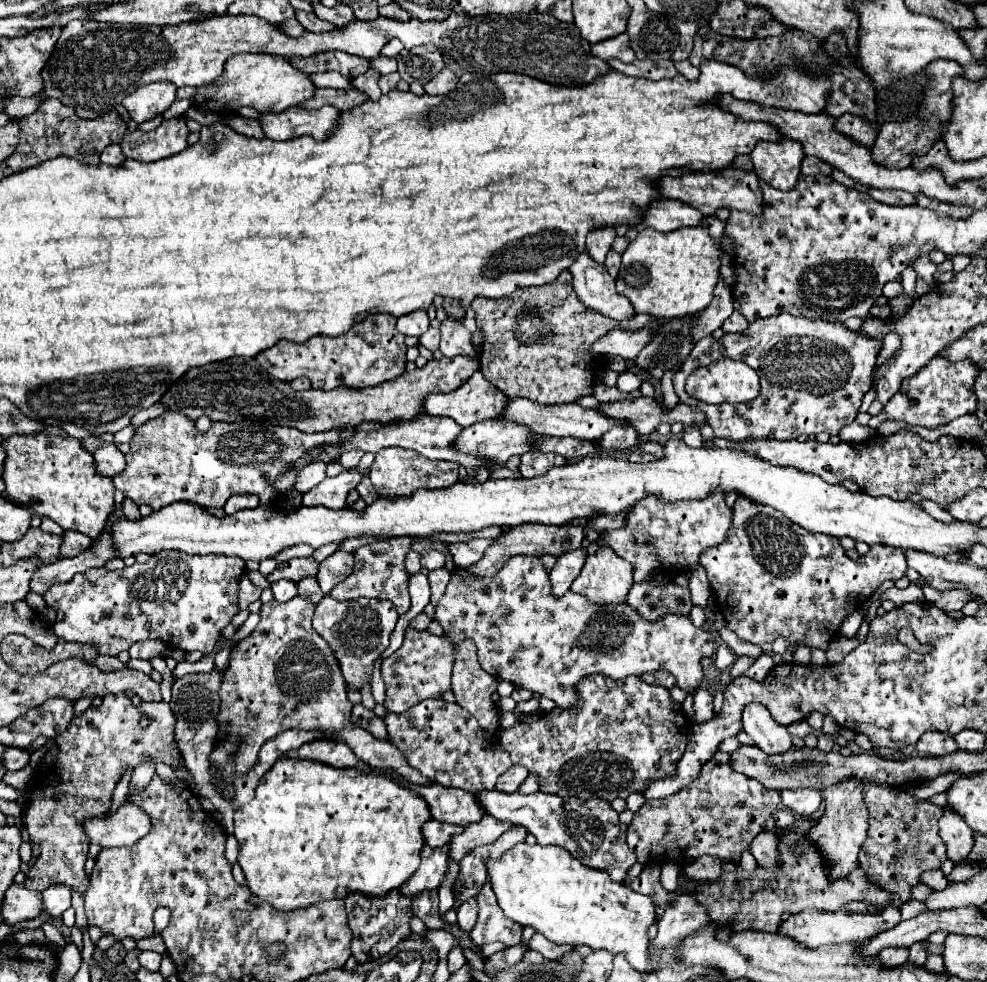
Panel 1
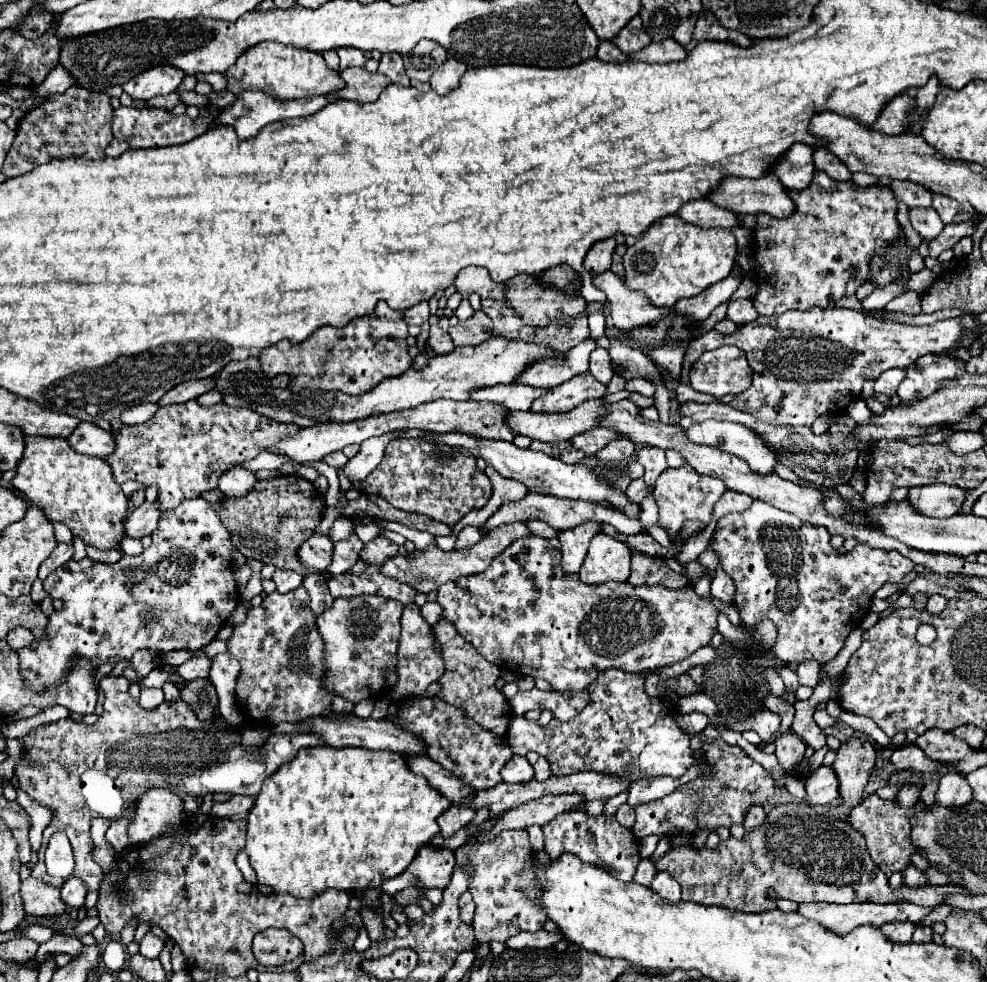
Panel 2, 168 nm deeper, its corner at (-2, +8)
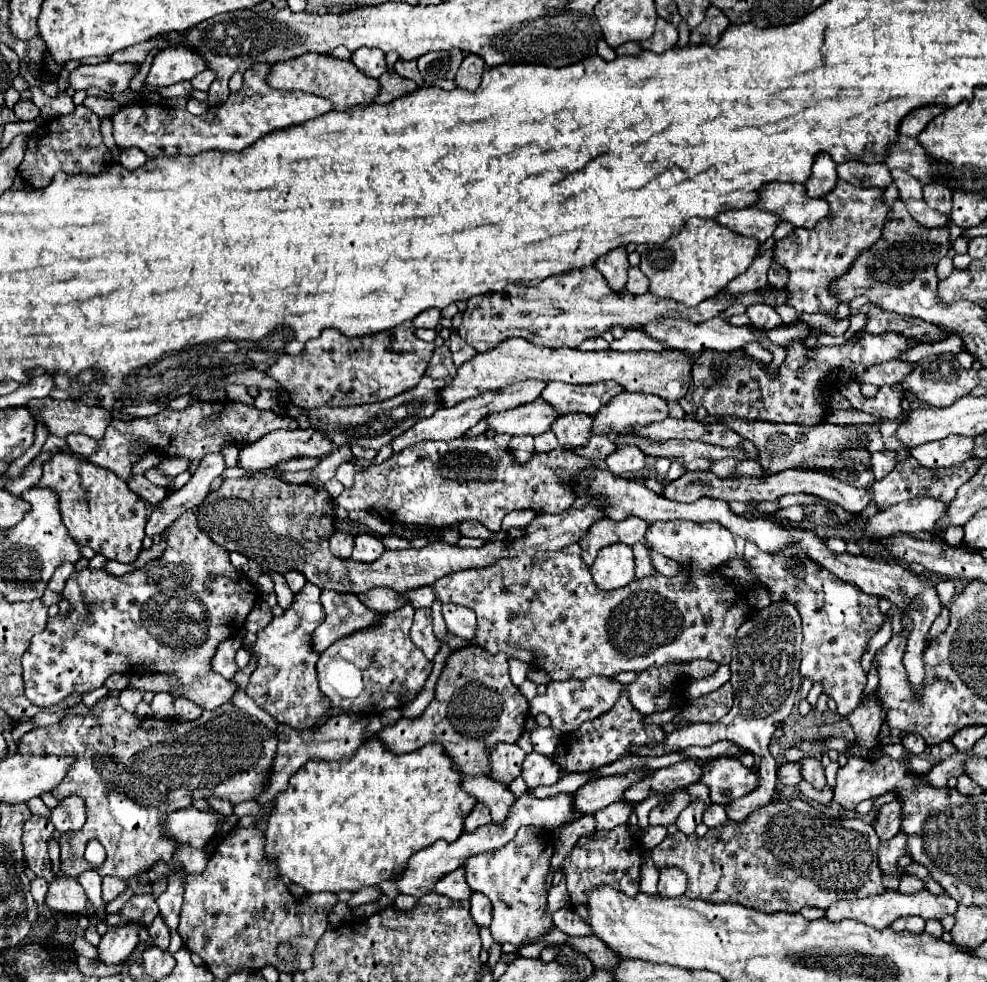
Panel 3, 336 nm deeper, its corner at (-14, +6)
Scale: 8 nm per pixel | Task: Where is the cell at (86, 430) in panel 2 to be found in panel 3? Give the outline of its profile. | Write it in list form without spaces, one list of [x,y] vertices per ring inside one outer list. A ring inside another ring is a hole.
[[[67,435],[65,441],[67,441],[69,449],[73,453],[77,453],[77,455],[89,455],[97,447],[97,441],[95,439],[85,439],[83,435]]]

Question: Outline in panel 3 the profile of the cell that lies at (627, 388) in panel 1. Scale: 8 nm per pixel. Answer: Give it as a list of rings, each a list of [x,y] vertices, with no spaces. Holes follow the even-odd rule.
[[[549,383],[541,397],[551,403],[561,413],[587,413],[595,415],[603,405],[607,405],[623,387],[617,383],[595,383],[595,385],[567,385],[567,383]]]

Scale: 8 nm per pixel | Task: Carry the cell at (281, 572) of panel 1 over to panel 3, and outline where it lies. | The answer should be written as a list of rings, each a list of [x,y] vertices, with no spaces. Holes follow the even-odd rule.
[[[335,531],[335,535],[331,535],[331,539],[329,539],[331,553],[333,555],[339,555],[341,559],[349,559],[351,557],[351,551],[353,551],[353,539],[355,539],[353,533]]]

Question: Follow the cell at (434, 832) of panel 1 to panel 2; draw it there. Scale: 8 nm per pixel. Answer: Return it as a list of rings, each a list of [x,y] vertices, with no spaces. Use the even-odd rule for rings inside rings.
[[[449,807],[441,817],[437,817],[437,823],[441,827],[441,835],[449,837],[455,835],[461,827],[465,827],[473,819],[475,811],[471,809],[461,809],[461,807]]]

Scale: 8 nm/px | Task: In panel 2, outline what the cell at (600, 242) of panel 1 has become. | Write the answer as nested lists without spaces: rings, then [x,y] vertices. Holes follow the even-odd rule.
[[[605,239],[605,241],[597,241],[597,245],[593,245],[585,257],[585,269],[589,273],[603,273],[611,267],[611,255],[613,255],[613,249],[615,249],[615,239]]]

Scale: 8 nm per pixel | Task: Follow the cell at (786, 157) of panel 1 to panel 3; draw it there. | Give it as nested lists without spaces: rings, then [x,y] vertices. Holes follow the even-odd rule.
[[[827,153],[817,155],[815,165],[813,165],[813,173],[811,173],[809,181],[805,183],[807,195],[811,195],[815,199],[821,199],[835,187],[835,181],[837,181],[835,161]]]

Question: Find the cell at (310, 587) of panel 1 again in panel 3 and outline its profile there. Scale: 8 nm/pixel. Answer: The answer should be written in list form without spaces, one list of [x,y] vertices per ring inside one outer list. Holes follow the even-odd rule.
[[[323,591],[321,603],[327,617],[317,627],[317,631],[313,631],[311,637],[311,645],[317,653],[323,653],[341,637],[377,625],[381,619],[381,613],[365,607],[357,599],[357,595],[339,595],[335,591]]]

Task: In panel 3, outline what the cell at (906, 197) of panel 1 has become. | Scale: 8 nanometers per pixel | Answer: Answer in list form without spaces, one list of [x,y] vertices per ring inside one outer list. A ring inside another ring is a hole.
[[[941,183],[923,185],[925,203],[945,217],[949,217],[949,213],[951,213],[951,195],[953,195],[953,191],[947,185],[941,185]]]

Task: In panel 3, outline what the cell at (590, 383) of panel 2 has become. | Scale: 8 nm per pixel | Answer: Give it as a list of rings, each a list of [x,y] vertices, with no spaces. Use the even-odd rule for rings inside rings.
[[[579,413],[561,415],[553,425],[553,433],[557,435],[563,449],[585,447],[589,443],[589,437],[593,435],[593,421],[589,415]]]

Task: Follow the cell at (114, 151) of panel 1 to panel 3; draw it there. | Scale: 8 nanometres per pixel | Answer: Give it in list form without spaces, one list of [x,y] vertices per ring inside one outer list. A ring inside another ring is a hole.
[[[131,147],[131,149],[121,149],[121,159],[119,159],[119,163],[121,163],[127,171],[135,171],[137,167],[145,165],[145,161],[147,161],[147,157],[143,155],[143,151],[139,151],[139,149],[135,149],[135,147]]]

